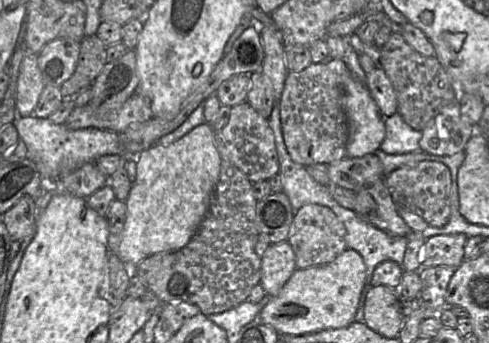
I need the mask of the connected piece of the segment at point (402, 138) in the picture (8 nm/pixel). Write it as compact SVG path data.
M397 111L384 118L385 137L379 149L387 154L423 151L419 146L422 131L410 127Z

